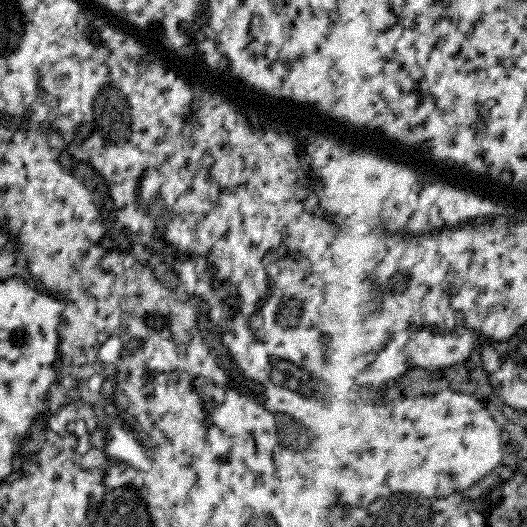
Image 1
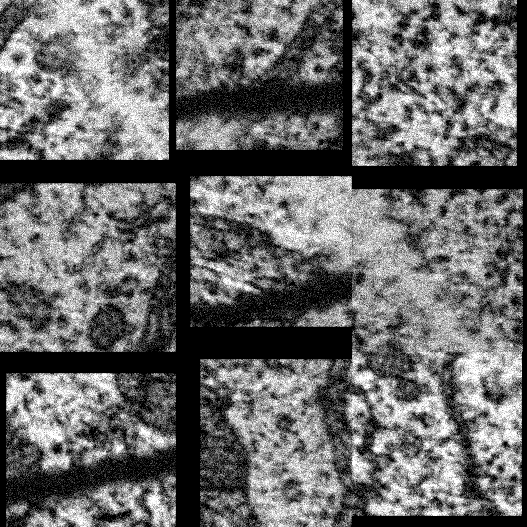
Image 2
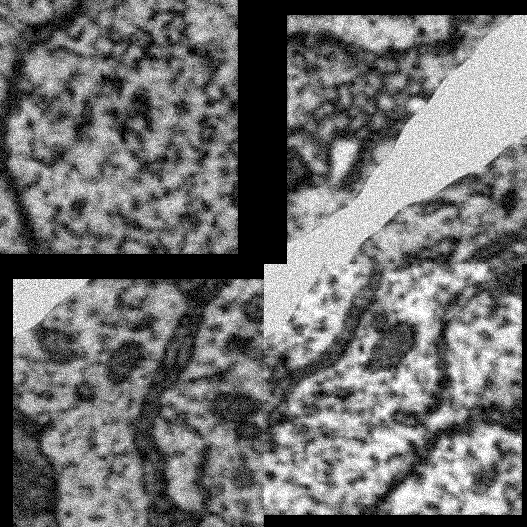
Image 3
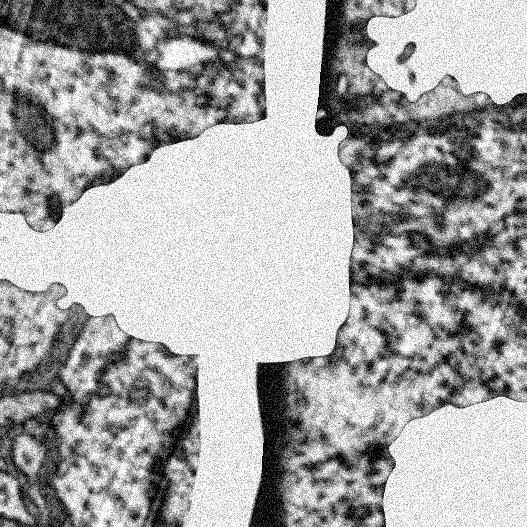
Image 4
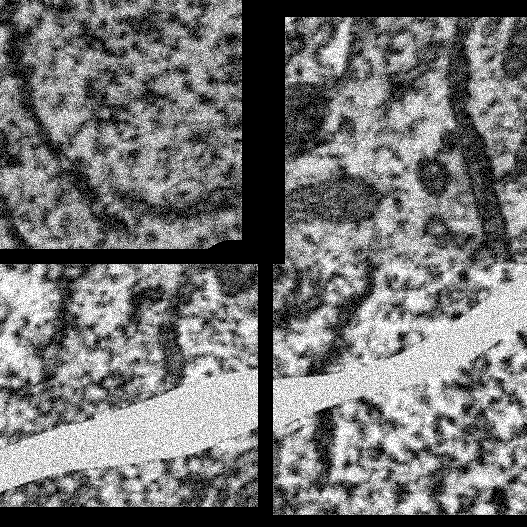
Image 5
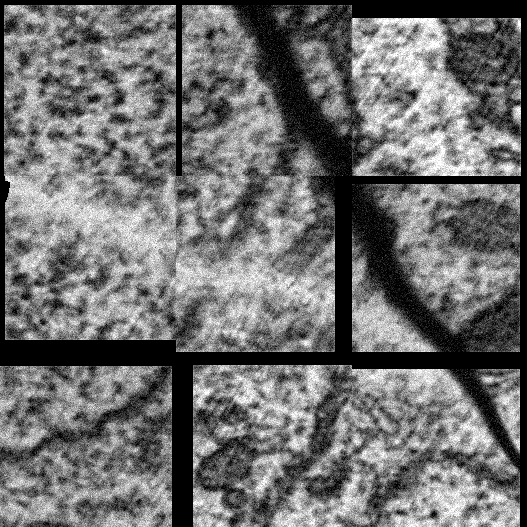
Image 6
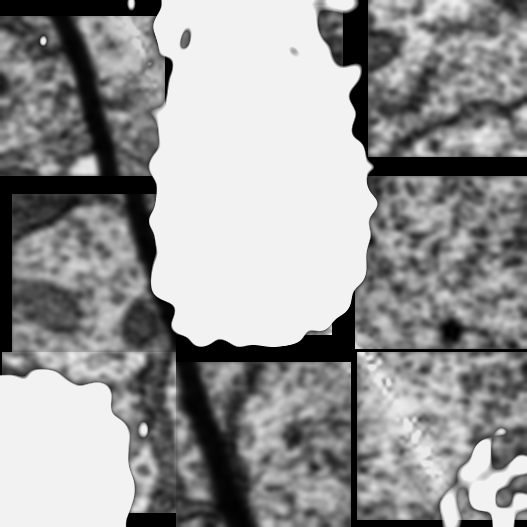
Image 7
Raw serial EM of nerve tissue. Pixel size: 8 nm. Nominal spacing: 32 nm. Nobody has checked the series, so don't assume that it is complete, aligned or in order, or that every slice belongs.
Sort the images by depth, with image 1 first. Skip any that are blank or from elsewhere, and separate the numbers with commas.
1, 3, 2, 4, 7, 6, 5

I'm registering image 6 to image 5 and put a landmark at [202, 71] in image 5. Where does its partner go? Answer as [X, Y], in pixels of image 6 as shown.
[97, 112]

